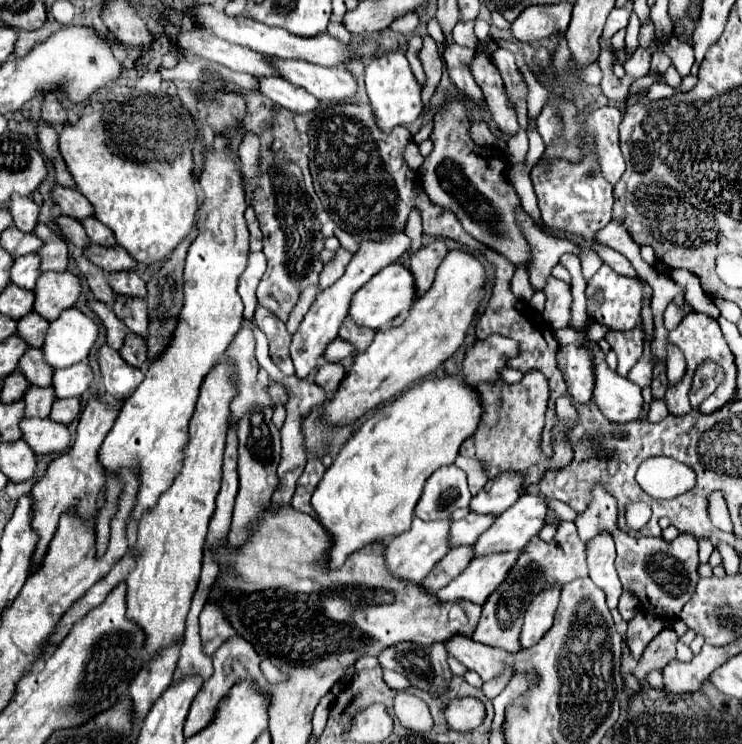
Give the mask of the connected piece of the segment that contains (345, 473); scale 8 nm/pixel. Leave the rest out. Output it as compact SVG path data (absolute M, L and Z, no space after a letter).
M449 375L443 377L443 379L439 379L439 377L425 379L423 383L419 383L419 385L411 387L411 389L407 389L405 393L401 393L399 399L393 399L391 403L385 403L385 405L383 405L373 417L369 417L369 419L361 425L361 429L359 429L359 431L357 431L357 433L345 443L345 447L337 453L333 465L325 471L323 479L319 481L319 485L317 485L317 489L315 489L313 497L311 497L311 505L313 505L315 513L317 513L317 521L323 525L325 531L329 531L331 541L333 541L333 543L331 543L331 549L329 549L327 555L325 555L325 567L327 567L327 569L339 569L351 553L363 549L365 545L385 543L385 541L389 541L391 537L401 535L403 531L407 531L407 527L411 527L413 509L415 509L415 505L417 505L417 501L419 501L419 497L421 497L421 493L423 493L423 485L425 485L427 477L429 477L433 471L437 471L439 467L443 467L443 465L451 465L451 463L455 461L455 457L459 455L459 447L461 447L461 443L463 443L469 435L473 435L473 431L475 431L477 425L479 425L479 419L481 419L479 395L477 395L475 391L467 389L461 377L449 377Z

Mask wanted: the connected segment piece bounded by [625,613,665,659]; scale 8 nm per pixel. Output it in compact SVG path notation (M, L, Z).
M637 613L631 621L629 621L629 629L625 633L625 641L635 655L635 659L641 657L643 649L647 647L647 643L665 627L663 619L648 613Z

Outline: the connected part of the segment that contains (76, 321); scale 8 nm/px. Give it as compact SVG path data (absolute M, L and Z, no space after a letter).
M71 307L49 325L43 345L45 361L55 369L89 361L89 353L97 337L99 325L77 307Z

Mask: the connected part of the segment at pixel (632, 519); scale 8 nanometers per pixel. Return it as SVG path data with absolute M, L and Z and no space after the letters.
M645 502L630 503L626 507L626 521L631 529L639 531L651 517L651 508Z

